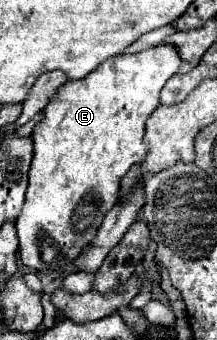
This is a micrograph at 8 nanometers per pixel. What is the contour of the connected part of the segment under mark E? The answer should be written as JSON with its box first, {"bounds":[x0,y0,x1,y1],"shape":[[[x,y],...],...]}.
{"bounds":[16,46,180,280],"shape":[[[154,46],[138,54],[120,54],[104,60],[94,72],[82,80],[70,80],[58,88],[48,106],[44,120],[34,128],[34,158],[30,166],[30,182],[26,202],[16,220],[20,260],[46,276],[64,280],[78,272],[74,260],[86,250],[86,244],[100,228],[104,214],[118,200],[118,188],[128,170],[146,158],[144,128],[148,116],[160,104],[158,96],[162,86],[180,68],[180,56],[172,46]]]}

